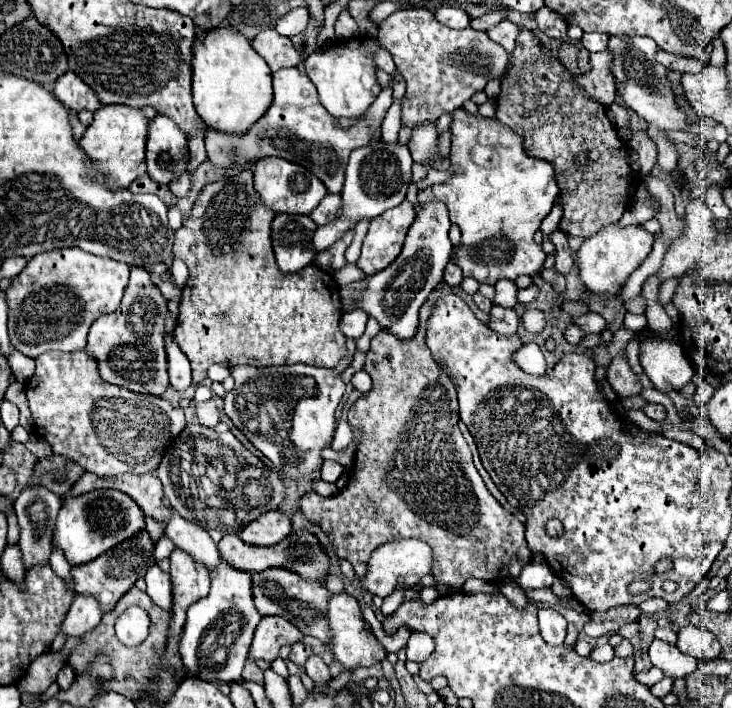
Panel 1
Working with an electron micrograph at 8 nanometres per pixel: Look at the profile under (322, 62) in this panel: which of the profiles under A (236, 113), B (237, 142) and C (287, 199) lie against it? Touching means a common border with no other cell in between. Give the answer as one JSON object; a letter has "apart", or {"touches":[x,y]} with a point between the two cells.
{"A":"apart","B":{"touches":[317,95]},"C":"apart"}

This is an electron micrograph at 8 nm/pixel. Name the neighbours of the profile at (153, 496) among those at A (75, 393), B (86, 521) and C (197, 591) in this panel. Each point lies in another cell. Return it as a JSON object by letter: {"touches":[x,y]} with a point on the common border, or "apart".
{"A":{"touches":[118,474]},"B":{"touches":[112,489]},"C":"apart"}

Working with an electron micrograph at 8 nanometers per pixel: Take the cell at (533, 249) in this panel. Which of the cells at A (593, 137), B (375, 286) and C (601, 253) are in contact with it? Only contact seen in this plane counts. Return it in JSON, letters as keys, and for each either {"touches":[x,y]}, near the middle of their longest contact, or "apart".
{"A":{"touches":[532,155]},"B":{"touches":[445,205]},"C":"apart"}

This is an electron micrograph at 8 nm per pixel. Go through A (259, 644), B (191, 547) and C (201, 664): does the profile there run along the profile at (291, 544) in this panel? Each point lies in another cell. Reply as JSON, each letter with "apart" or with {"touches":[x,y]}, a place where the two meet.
{"A":"apart","B":{"touches":[218,550]},"C":{"touches":[235,567]}}

